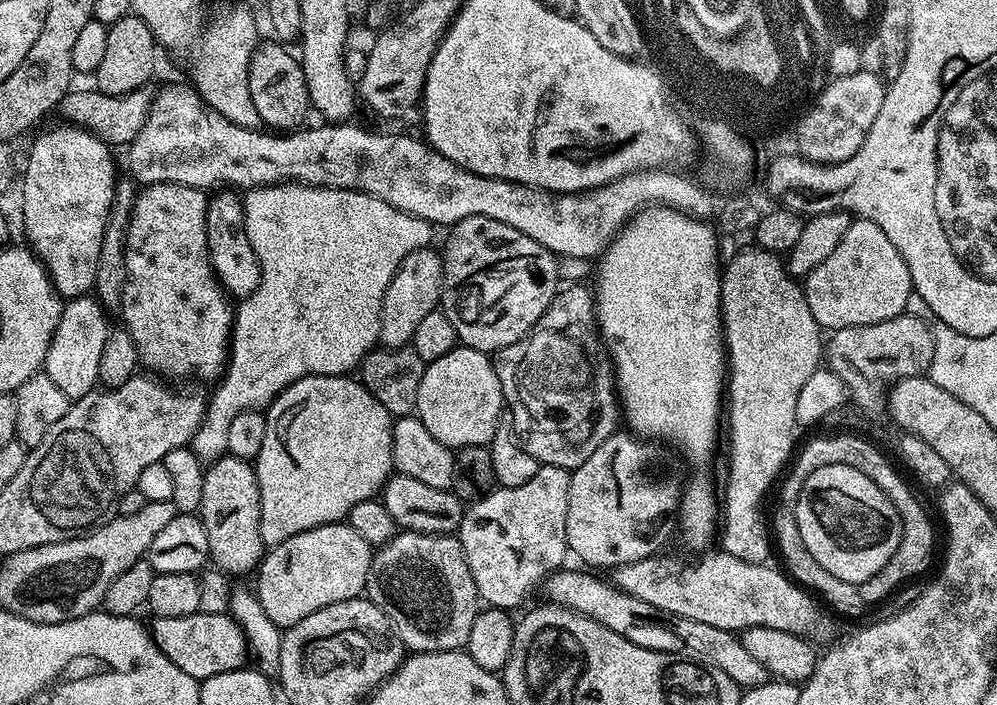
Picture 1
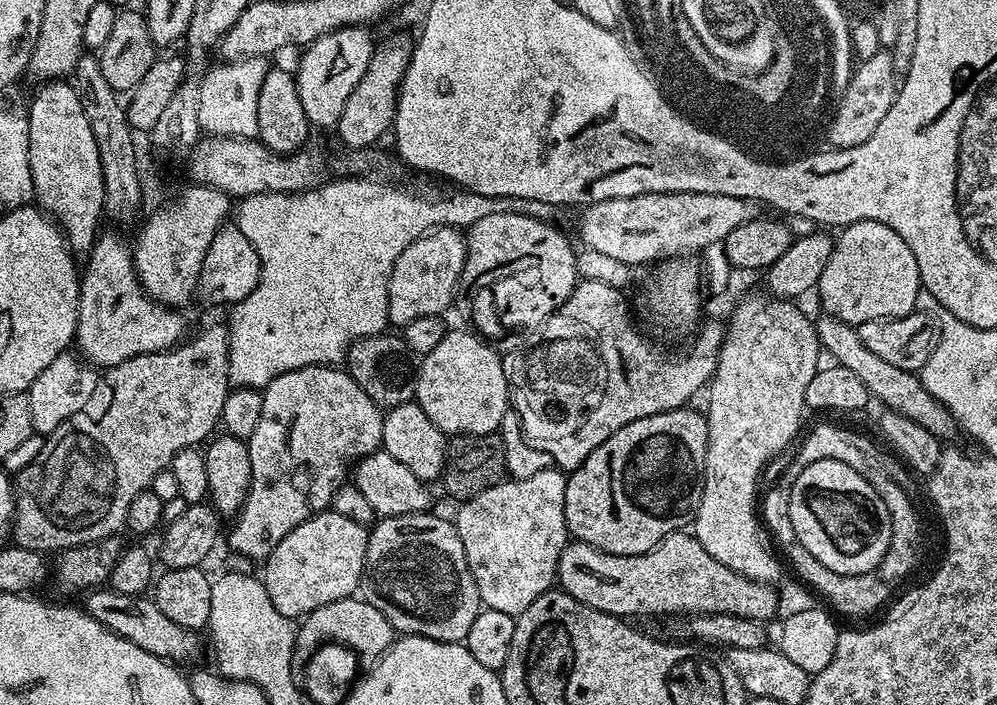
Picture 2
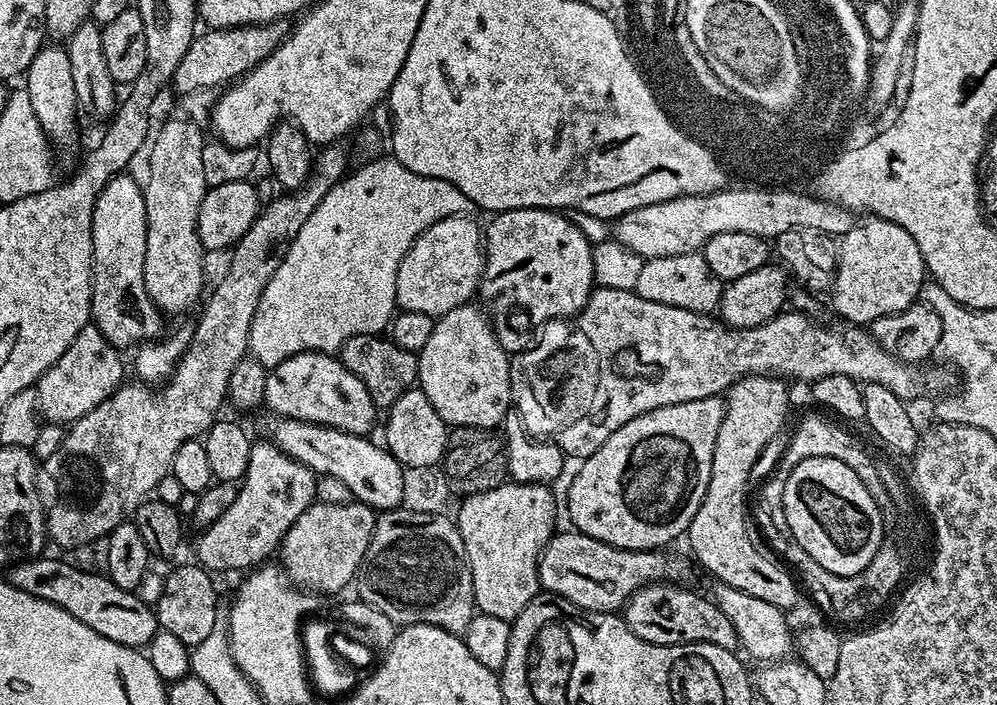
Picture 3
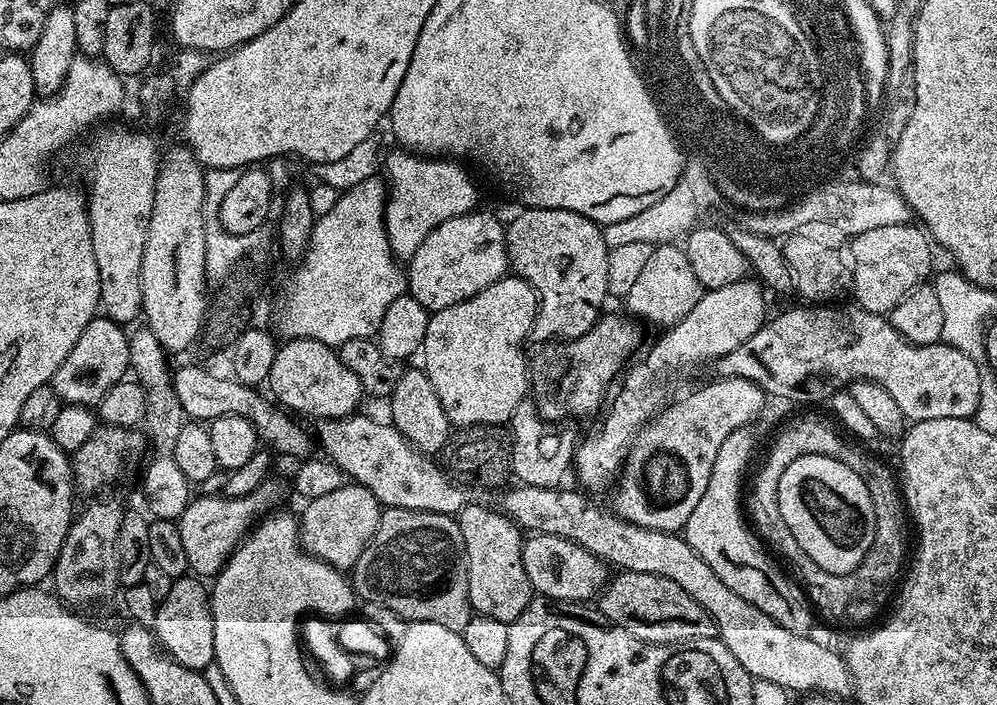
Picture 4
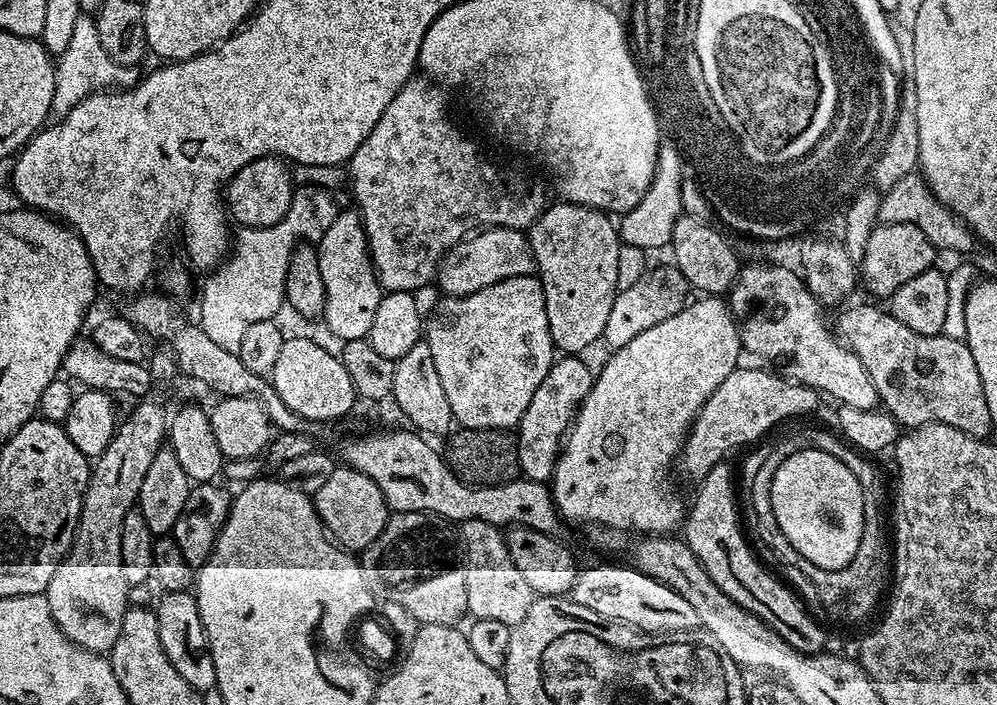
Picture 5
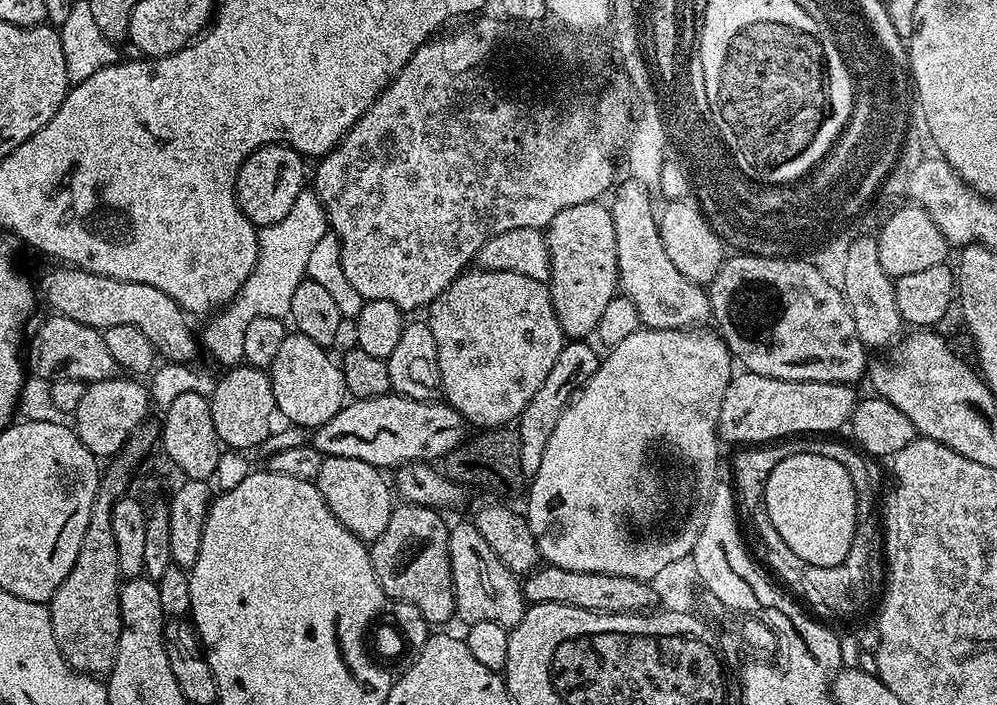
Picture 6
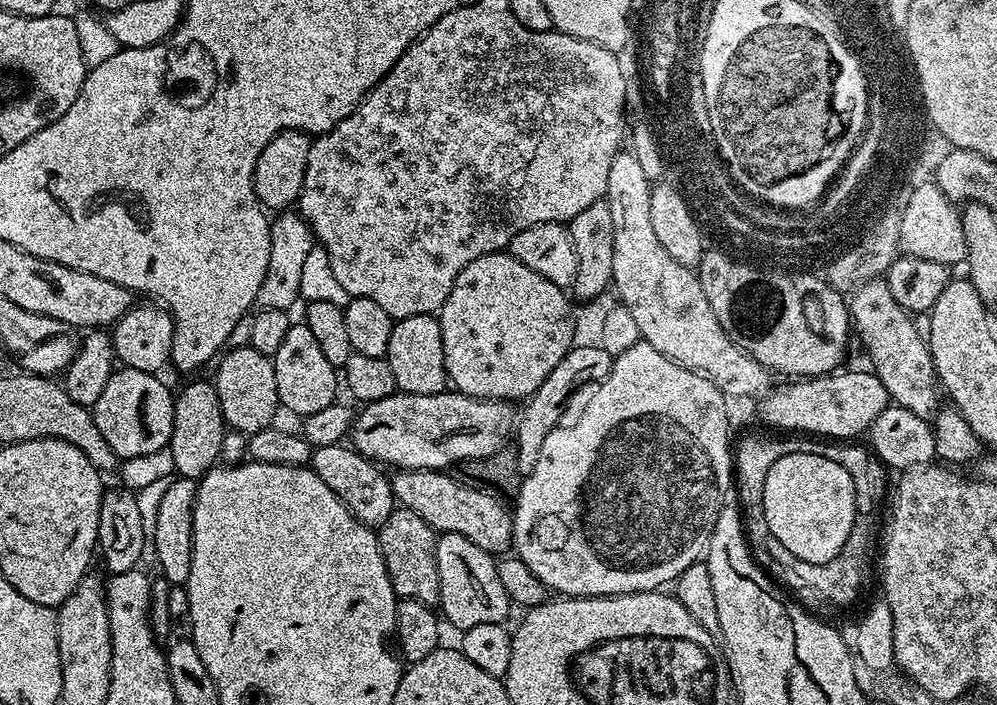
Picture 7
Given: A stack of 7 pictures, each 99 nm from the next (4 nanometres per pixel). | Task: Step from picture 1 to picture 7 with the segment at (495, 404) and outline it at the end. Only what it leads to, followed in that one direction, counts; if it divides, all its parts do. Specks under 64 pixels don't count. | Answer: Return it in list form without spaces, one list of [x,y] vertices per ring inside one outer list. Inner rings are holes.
[[[507,250],[474,258],[474,262],[454,278],[454,286],[438,313],[444,365],[451,387],[479,400],[527,400],[546,382],[546,374],[572,349],[574,308],[568,305],[568,296],[565,289],[554,286],[550,278],[542,278],[542,274],[530,270],[530,266],[522,266]]]

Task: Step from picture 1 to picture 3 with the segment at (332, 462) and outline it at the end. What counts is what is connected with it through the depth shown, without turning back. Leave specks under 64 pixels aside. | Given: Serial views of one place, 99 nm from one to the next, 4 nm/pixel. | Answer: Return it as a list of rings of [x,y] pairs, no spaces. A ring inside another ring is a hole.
[[[303,352],[286,358],[270,369],[266,378],[264,404],[269,413],[289,416],[315,424],[327,424],[355,436],[367,437],[376,424],[378,409],[366,391],[366,386],[342,366],[335,355],[327,352]],[[263,443],[252,445],[246,474],[239,481],[230,510],[226,510],[218,522],[203,529],[196,540],[195,559],[201,568],[207,568],[213,574],[243,573],[263,565],[271,557],[268,555],[279,549],[298,514],[305,512],[316,500],[316,473],[302,466],[302,462],[290,458],[275,444]]]

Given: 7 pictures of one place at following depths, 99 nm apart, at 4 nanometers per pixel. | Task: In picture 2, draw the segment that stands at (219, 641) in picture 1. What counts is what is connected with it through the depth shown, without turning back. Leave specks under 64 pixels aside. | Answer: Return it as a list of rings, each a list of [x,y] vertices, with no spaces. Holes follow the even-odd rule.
[[[101,586],[89,591],[83,600],[83,611],[94,617],[99,624],[106,626],[114,634],[134,642],[134,646],[138,646],[158,658],[185,666],[184,664],[188,664],[200,656],[201,633],[191,628],[178,626],[178,622],[170,622],[170,618],[166,618],[166,614],[162,614],[158,610],[155,599],[149,598],[147,595],[127,596],[113,592],[111,587]]]

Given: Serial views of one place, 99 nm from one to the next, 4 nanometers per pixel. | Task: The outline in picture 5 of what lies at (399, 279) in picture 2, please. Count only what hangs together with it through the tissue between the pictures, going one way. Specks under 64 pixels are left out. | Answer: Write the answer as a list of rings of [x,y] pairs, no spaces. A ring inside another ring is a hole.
[[[485,228],[459,240],[440,262],[438,285],[444,296],[474,294],[506,278],[531,276],[536,272],[536,259],[527,235],[519,228]]]

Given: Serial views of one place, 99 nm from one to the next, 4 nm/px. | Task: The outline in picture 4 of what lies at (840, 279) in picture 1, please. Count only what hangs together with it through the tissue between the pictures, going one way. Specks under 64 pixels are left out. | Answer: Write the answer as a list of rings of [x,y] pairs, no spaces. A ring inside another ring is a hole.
[[[915,223],[877,226],[874,230],[866,230],[866,234],[851,237],[850,241],[854,252],[854,274],[850,292],[851,295],[856,295],[853,296],[855,303],[871,312],[891,312],[911,288],[925,283],[933,271],[933,245],[925,229]]]

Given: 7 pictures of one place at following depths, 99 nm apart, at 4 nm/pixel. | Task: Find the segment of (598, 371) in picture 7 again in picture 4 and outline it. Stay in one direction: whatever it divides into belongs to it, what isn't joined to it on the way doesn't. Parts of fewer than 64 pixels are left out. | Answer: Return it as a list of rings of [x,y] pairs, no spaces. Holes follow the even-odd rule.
[[[525,398],[518,402],[510,421],[512,434],[512,474],[521,485],[529,484],[539,488],[558,488],[565,483],[564,475],[569,475],[574,464],[578,447],[578,436],[570,429],[559,432],[555,423],[549,422],[536,409],[536,401]]]

